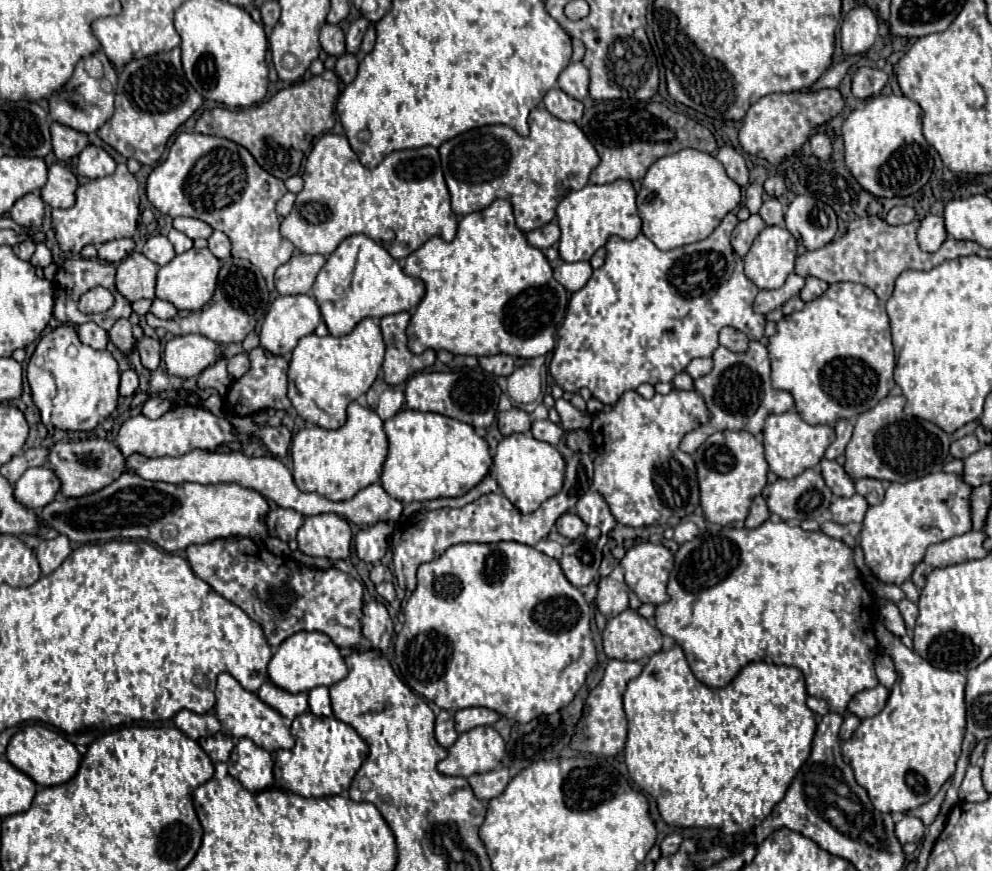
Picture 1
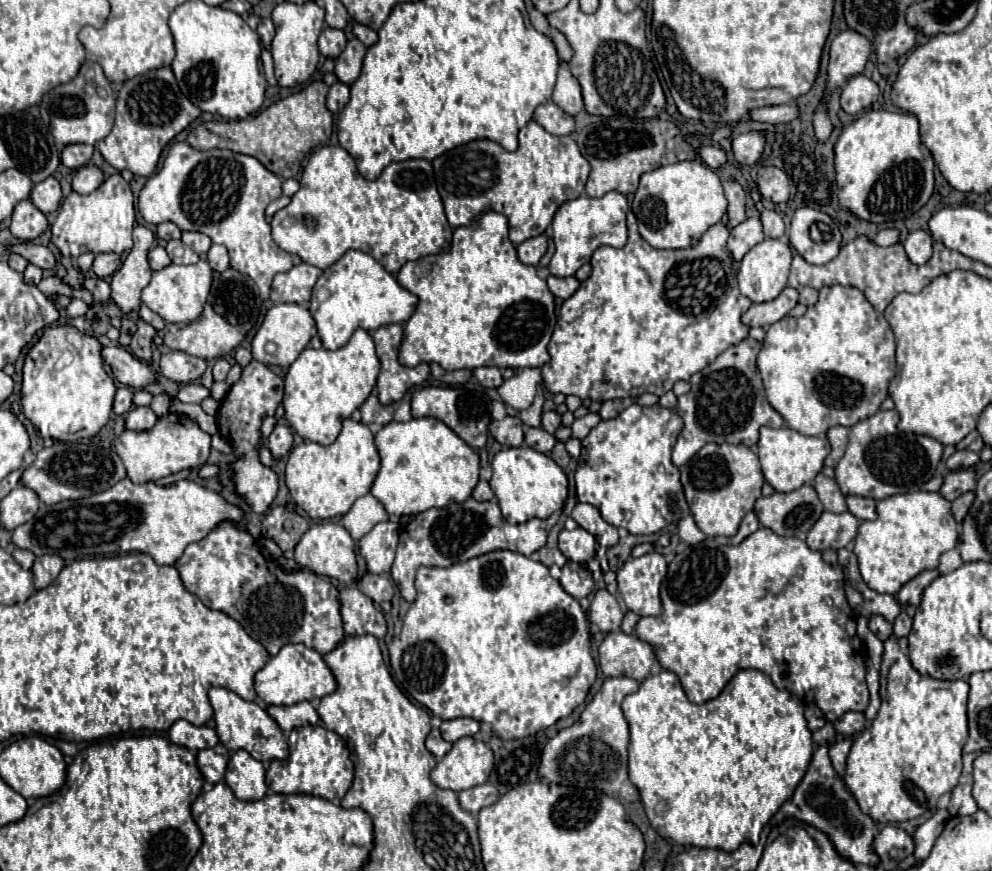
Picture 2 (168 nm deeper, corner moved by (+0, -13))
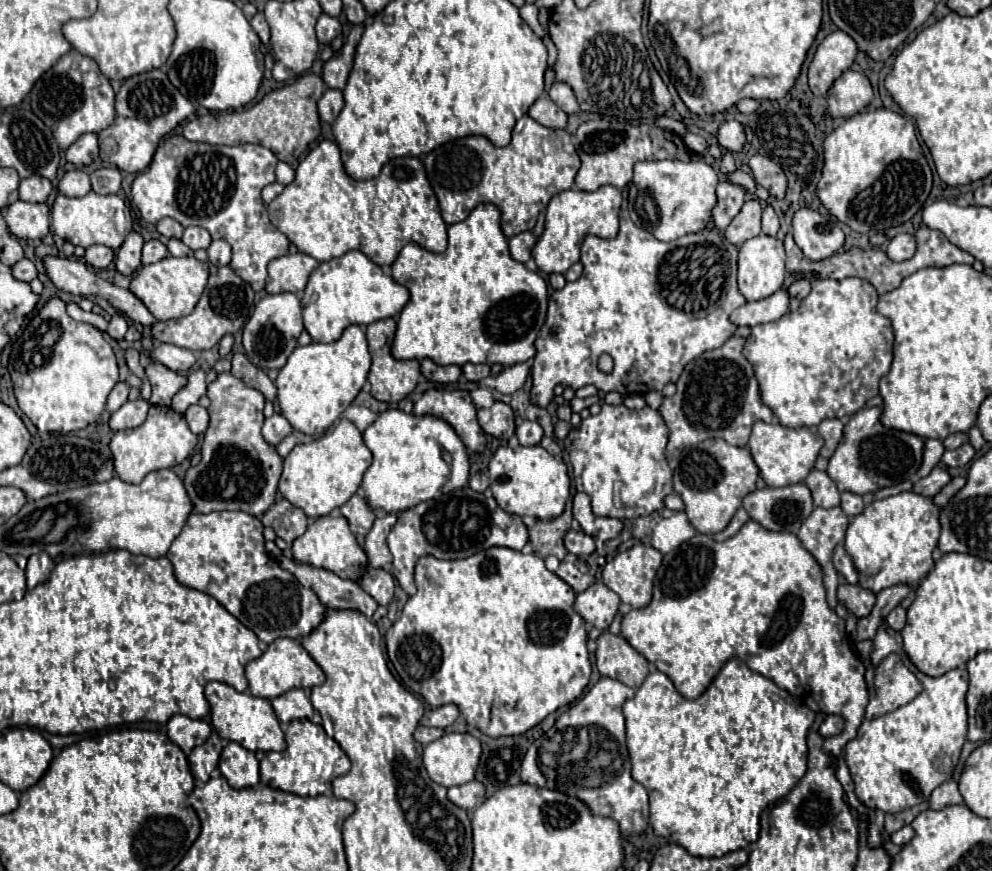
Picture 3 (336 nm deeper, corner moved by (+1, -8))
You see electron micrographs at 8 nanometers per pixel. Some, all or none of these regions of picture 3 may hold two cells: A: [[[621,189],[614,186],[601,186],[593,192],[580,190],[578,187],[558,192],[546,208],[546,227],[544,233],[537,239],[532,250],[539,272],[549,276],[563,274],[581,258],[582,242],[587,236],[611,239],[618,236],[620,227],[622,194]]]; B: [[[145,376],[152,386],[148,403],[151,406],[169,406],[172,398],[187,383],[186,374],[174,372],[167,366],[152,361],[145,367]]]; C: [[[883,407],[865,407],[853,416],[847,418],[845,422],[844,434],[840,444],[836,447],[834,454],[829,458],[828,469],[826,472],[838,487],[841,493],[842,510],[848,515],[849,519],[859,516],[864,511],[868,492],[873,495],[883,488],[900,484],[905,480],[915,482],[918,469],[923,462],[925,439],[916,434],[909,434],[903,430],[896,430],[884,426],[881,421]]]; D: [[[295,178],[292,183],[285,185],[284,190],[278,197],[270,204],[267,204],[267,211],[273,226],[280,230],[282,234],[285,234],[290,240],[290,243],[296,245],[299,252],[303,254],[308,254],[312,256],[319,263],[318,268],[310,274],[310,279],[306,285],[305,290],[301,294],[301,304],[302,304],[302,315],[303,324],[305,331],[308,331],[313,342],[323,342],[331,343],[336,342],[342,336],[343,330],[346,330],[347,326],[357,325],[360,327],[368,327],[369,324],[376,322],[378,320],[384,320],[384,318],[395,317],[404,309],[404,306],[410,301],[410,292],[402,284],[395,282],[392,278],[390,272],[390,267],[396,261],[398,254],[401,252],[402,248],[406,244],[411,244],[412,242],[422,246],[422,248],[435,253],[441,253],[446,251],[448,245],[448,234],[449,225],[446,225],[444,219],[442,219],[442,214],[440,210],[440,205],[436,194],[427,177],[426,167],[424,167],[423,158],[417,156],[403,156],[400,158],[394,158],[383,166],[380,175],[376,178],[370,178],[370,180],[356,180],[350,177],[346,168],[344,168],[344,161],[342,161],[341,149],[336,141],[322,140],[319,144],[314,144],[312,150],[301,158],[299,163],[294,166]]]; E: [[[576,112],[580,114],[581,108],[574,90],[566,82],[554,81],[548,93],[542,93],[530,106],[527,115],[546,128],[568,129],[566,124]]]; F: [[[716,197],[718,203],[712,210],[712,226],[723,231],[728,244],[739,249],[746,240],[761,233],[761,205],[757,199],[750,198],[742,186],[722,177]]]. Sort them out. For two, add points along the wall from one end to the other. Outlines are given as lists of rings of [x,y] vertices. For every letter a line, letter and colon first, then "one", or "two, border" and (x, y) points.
A: one
B: one
C: two, border (841, 493), (843, 491), (853, 491), (866, 496)
D: two, border (319, 263), (327, 261), (331, 257), (342, 255), (350, 249), (359, 249), (387, 271)
E: two, border (547, 93), (558, 106), (571, 116)
F: two, border (749, 197), (736, 214), (723, 230)

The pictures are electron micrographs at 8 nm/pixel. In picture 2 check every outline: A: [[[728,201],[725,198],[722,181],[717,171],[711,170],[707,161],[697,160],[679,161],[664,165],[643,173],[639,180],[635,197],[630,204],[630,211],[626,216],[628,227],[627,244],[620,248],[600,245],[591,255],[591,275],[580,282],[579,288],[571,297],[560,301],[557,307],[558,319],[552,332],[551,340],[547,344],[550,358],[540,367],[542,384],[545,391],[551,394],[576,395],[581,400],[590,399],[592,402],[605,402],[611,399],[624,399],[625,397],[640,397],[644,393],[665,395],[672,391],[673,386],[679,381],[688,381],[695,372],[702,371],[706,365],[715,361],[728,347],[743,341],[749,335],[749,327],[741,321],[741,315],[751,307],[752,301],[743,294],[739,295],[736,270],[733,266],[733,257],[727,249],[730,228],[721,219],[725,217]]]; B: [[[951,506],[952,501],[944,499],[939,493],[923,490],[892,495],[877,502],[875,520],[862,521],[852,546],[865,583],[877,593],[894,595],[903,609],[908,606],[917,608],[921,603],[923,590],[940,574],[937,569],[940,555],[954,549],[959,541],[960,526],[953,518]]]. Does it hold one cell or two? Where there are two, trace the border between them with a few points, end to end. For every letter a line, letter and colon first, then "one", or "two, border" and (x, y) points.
A: two, border (630, 211), (638, 232), (656, 248), (690, 246), (712, 224), (720, 222)
B: two, border (936, 569), (925, 569), (919, 572), (895, 595)

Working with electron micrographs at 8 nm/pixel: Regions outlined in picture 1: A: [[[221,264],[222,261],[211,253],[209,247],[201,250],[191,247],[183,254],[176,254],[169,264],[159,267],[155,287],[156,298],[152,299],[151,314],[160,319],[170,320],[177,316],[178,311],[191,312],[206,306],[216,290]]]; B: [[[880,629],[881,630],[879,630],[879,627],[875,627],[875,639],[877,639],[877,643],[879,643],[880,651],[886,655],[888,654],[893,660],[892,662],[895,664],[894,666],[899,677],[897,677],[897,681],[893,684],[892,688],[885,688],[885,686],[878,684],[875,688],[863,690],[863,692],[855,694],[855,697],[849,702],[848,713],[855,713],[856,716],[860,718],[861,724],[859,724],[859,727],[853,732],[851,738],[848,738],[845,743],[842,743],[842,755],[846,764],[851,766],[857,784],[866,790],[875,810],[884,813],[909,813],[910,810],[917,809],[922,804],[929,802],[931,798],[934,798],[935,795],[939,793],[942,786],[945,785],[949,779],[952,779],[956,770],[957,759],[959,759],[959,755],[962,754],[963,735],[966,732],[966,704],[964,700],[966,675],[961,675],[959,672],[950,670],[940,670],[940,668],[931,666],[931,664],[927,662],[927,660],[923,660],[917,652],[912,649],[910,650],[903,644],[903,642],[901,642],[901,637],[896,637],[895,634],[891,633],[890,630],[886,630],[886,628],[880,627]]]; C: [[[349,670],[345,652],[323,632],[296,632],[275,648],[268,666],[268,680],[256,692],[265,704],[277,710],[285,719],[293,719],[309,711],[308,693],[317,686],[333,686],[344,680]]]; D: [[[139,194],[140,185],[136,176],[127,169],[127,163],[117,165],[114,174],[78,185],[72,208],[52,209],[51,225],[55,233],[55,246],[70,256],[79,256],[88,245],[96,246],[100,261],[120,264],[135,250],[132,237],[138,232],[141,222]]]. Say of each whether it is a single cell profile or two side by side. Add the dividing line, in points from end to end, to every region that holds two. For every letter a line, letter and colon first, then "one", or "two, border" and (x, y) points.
A: two, border (156, 297), (165, 299), (177, 311)
B: two, border (890, 689), (883, 707), (876, 714), (871, 717), (865, 717), (861, 721)
C: two, border (268, 679), (292, 693), (298, 691), (307, 693)
D: two, border (131, 238), (120, 237), (118, 239), (110, 239), (98, 247)

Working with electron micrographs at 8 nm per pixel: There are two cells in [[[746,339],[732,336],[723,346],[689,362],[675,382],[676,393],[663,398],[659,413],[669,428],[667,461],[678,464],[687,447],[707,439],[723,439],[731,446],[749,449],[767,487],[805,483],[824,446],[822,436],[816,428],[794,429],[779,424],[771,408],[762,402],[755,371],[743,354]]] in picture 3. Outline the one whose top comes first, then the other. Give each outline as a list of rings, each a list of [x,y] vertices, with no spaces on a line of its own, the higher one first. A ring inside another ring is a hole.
[[[732,336],[723,346],[689,362],[675,382],[676,393],[663,398],[659,413],[669,428],[665,456],[670,464],[678,464],[687,447],[707,439],[723,439],[731,446],[747,447],[756,421],[776,420],[771,408],[762,402],[755,371],[743,354],[746,339]]]
[[[756,421],[752,427],[747,448],[767,487],[791,486],[805,483],[806,477],[815,469],[816,460],[824,446],[822,436],[816,428],[787,428],[779,421],[771,423]]]

